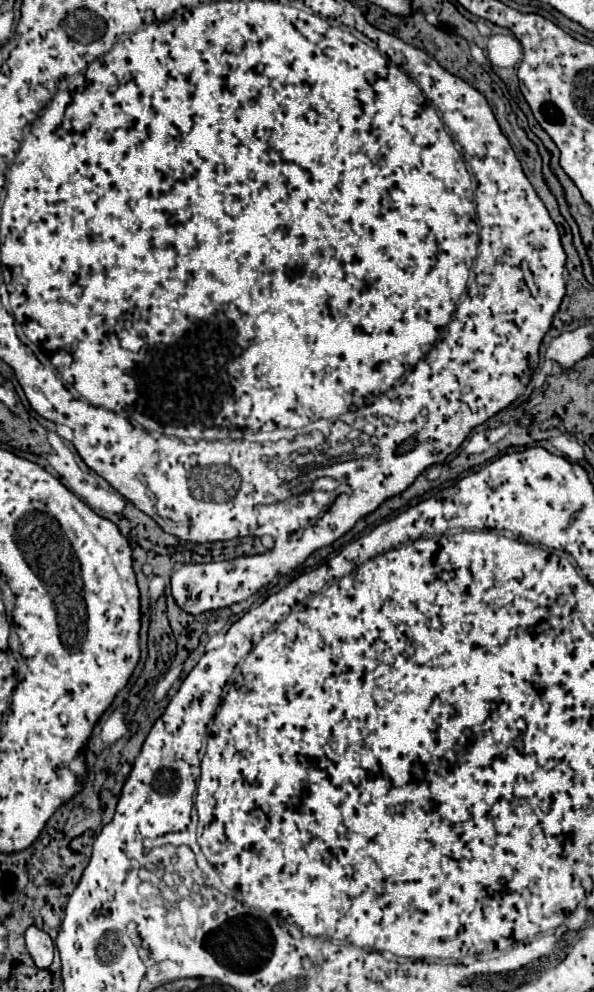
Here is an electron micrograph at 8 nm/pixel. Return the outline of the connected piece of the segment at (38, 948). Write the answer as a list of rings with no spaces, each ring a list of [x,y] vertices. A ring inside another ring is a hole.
[[[31,926],[25,932],[25,940],[27,940],[27,950],[33,958],[33,962],[37,964],[37,968],[45,970],[51,966],[53,962],[53,952],[55,952],[55,944],[51,940],[51,936],[35,926]]]

